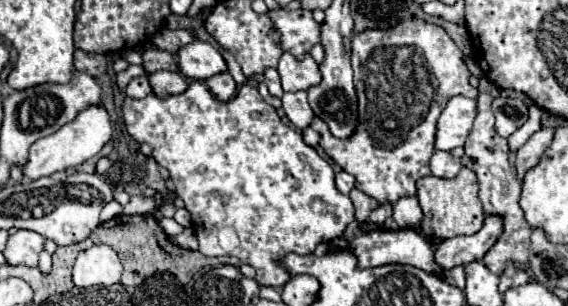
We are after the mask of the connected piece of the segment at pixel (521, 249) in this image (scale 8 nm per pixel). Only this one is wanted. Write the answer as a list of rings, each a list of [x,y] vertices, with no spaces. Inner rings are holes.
[[[484,92],[478,94],[476,98],[476,118],[472,124],[472,130],[468,134],[468,140],[464,144],[466,154],[462,156],[462,164],[466,168],[470,168],[472,172],[476,172],[478,182],[480,182],[480,200],[484,204],[484,212],[486,214],[502,214],[504,218],[504,232],[498,238],[498,242],[488,250],[488,254],[482,258],[482,262],[494,272],[494,274],[502,274],[502,270],[506,268],[508,262],[518,262],[522,266],[528,266],[528,246],[530,246],[530,232],[532,226],[526,222],[522,208],[518,204],[520,200],[520,188],[522,184],[518,182],[514,168],[510,164],[510,148],[508,148],[508,140],[502,138],[496,128],[496,116],[492,112],[492,102],[494,96]]]

